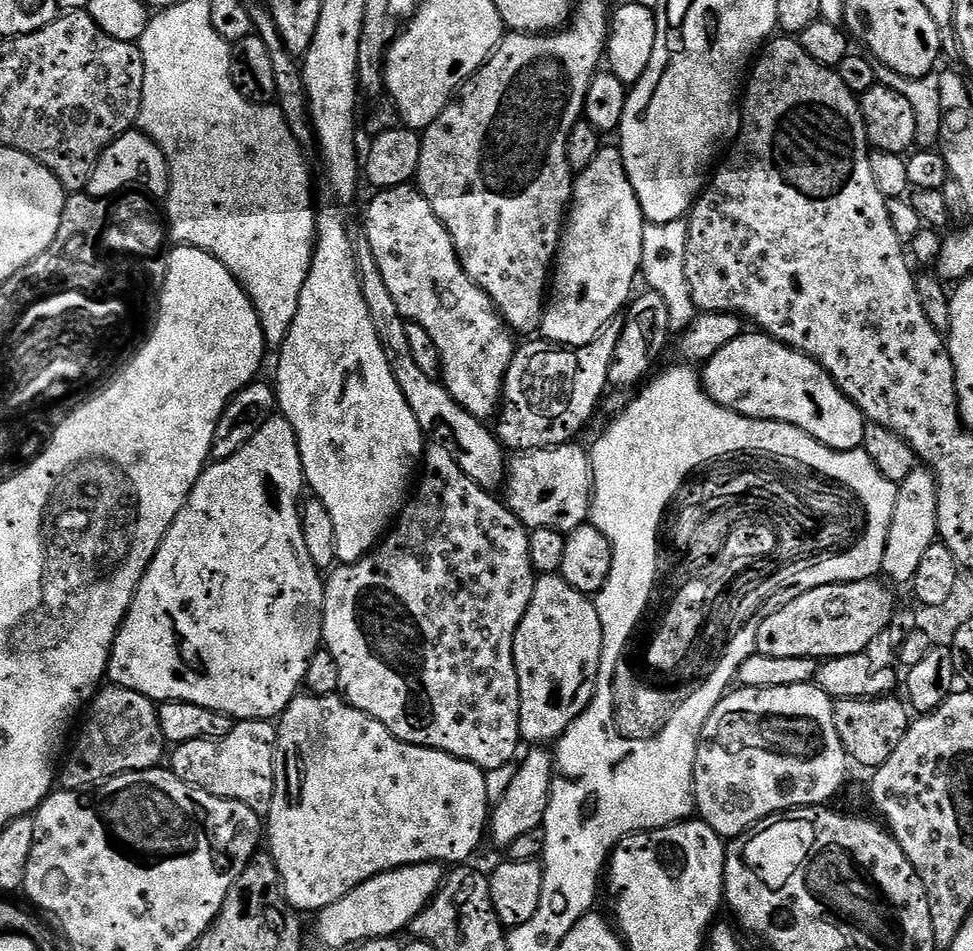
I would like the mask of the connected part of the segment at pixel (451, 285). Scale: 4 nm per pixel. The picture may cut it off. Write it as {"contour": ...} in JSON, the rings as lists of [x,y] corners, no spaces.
{"contour":[[[415,186],[386,188],[377,191],[375,195],[376,197],[369,202],[368,209],[364,212],[364,228],[362,228],[362,235],[370,242],[370,250],[374,254],[374,262],[378,262],[378,271],[382,273],[382,279],[386,282],[386,290],[390,290],[390,295],[394,297],[394,306],[398,306],[398,310],[404,315],[405,321],[422,326],[422,330],[426,330],[426,334],[430,334],[434,346],[438,346],[438,354],[440,355],[440,376],[442,377],[444,388],[452,395],[454,402],[458,402],[458,406],[462,406],[462,410],[474,414],[474,418],[485,422],[491,421],[493,417],[497,415],[500,401],[504,395],[506,370],[510,370],[510,362],[514,358],[518,347],[517,341],[512,341],[512,339],[514,339],[513,333],[506,327],[504,319],[500,317],[500,312],[494,306],[494,302],[491,298],[468,277],[466,270],[462,270],[460,259],[454,250],[454,242],[452,241],[451,234],[446,230],[446,226],[442,226],[438,214],[434,214],[430,202],[426,202],[426,198],[420,193],[420,189]]]}

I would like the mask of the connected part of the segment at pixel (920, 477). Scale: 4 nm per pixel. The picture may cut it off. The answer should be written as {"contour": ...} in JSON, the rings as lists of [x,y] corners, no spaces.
{"contour":[[[917,466],[910,478],[902,481],[896,489],[894,518],[890,518],[890,534],[886,534],[886,550],[882,558],[882,572],[889,581],[910,582],[914,574],[918,574],[918,565],[926,550],[930,550],[930,546],[937,543],[937,526],[936,481],[932,479],[932,473],[927,468]]]}

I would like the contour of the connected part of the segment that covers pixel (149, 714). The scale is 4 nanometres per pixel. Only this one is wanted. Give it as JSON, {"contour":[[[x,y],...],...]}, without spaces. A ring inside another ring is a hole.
{"contour":[[[101,687],[83,713],[84,725],[76,736],[76,745],[64,769],[63,764],[59,769],[59,783],[61,780],[64,783],[61,785],[68,790],[88,790],[115,776],[157,767],[163,761],[160,759],[166,756],[166,741],[158,722],[159,713],[159,707],[149,696],[129,688]]]}

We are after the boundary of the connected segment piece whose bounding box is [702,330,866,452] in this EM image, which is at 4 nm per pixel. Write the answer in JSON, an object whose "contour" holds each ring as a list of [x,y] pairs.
{"contour":[[[759,330],[745,331],[734,342],[722,346],[714,358],[706,361],[702,368],[704,391],[718,406],[729,408],[755,420],[777,420],[783,424],[793,424],[798,430],[810,434],[830,450],[849,452],[864,443],[864,416],[852,402],[842,394],[840,387],[830,378],[830,374],[814,358],[778,342],[773,336],[765,336]]]}

